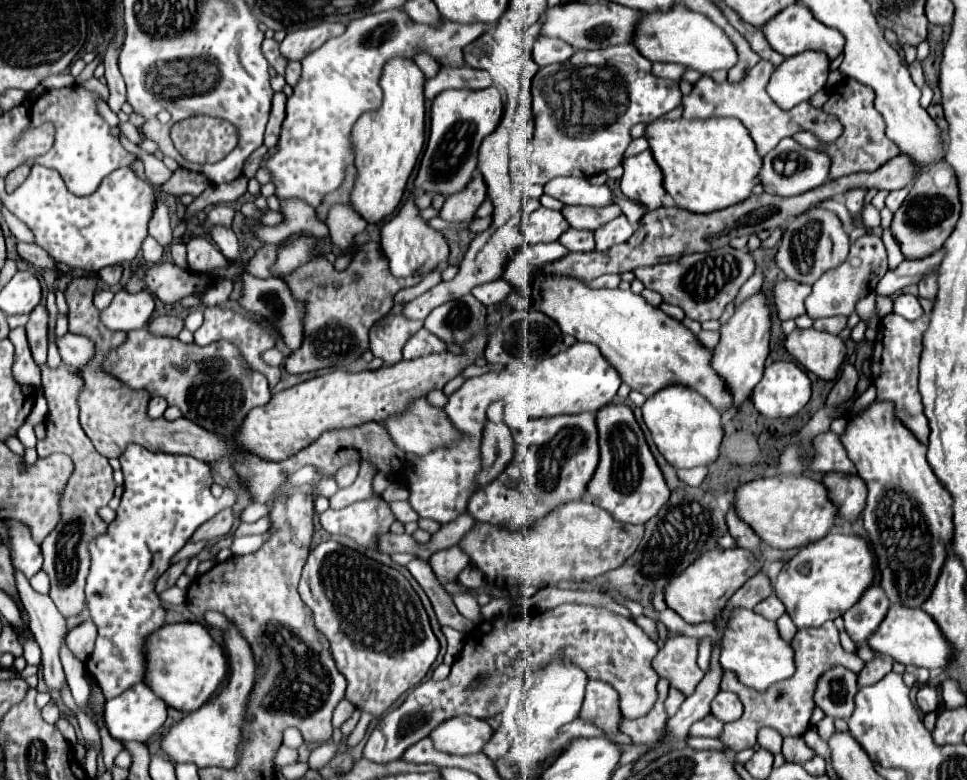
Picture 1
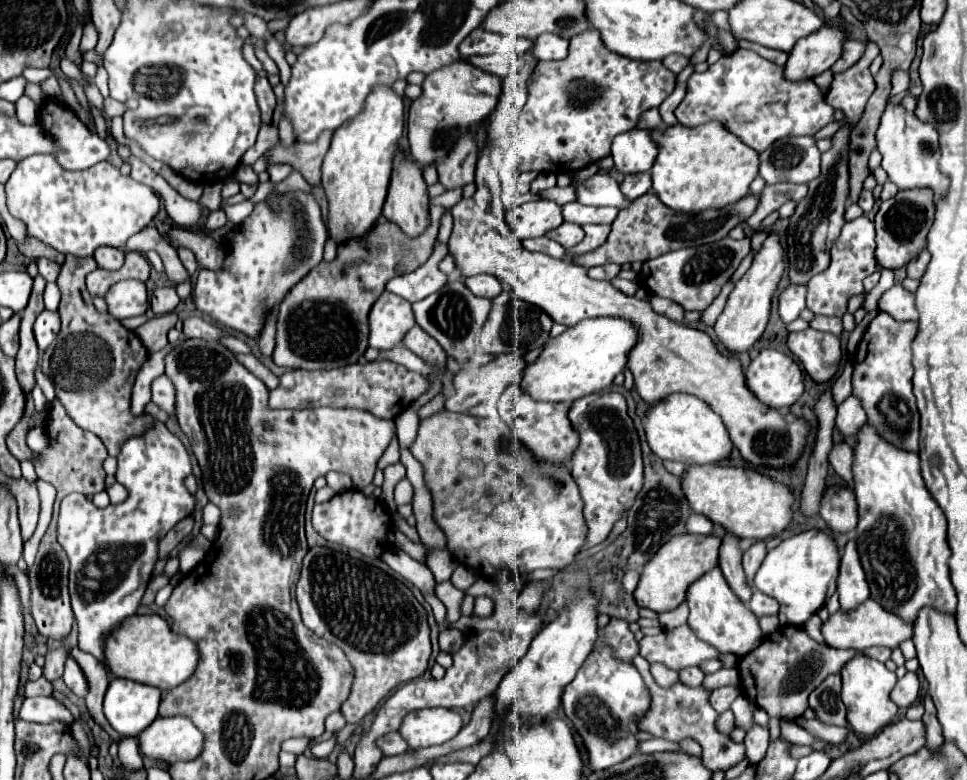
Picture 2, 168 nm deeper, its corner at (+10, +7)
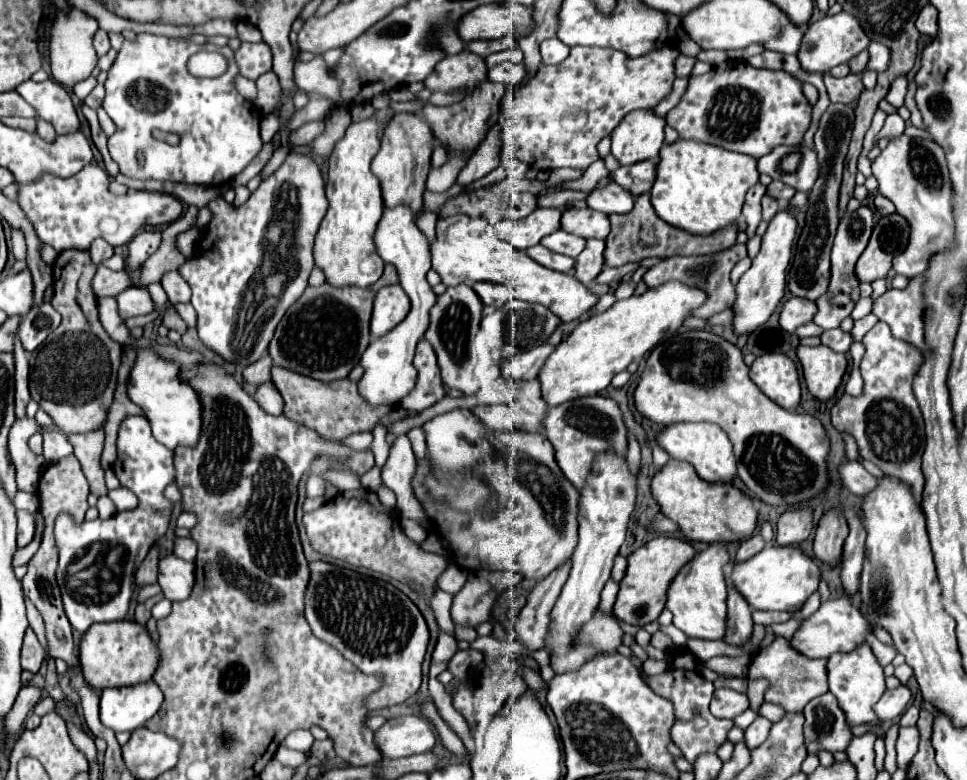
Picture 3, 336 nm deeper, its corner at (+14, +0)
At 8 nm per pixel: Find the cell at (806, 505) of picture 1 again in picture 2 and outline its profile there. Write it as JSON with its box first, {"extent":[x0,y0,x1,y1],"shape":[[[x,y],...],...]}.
{"extent":[682,466,792,540],"shape":[[[688,466],[682,476],[682,488],[692,512],[706,516],[736,538],[768,540],[780,534],[792,520],[792,490],[750,468]]]}

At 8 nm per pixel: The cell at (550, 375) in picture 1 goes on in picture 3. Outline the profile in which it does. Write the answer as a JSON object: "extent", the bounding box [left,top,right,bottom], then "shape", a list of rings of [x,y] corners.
{"extent":[538,281,704,407],"shape":[[[668,281],[660,289],[648,289],[644,295],[616,301],[604,313],[596,313],[564,339],[550,359],[540,369],[538,381],[542,385],[542,397],[550,407],[562,405],[572,399],[602,393],[614,375],[624,371],[634,359],[642,359],[660,339],[678,331],[682,321],[690,315],[690,309],[704,303],[704,293],[684,287],[682,283]]]}

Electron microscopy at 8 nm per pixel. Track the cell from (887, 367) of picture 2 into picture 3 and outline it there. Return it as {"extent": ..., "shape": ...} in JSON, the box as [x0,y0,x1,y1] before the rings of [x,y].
{"extent":[832,321,924,501],"shape":[[[882,321],[876,323],[866,333],[866,337],[862,339],[862,345],[866,347],[866,353],[860,363],[860,371],[862,371],[862,379],[864,379],[862,395],[852,397],[852,395],[844,393],[832,407],[832,425],[842,433],[852,433],[858,443],[860,455],[864,459],[872,461],[874,465],[878,465],[882,469],[882,473],[894,475],[894,477],[900,477],[902,481],[906,481],[912,487],[916,499],[920,501],[922,487],[924,487],[924,475],[920,471],[920,457],[924,453],[924,421],[922,421],[918,403],[912,395],[912,379],[914,379],[916,369],[922,361],[922,353],[912,343],[896,339],[890,331],[890,327]]]}

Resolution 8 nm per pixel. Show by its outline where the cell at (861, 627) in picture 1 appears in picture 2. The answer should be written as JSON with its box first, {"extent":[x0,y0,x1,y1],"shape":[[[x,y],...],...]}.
{"extent":[838,538,870,610],"shape":[[[854,538],[846,542],[846,548],[840,560],[838,594],[840,594],[840,608],[844,610],[850,610],[870,598],[870,588],[860,564],[860,554],[858,554]]]}

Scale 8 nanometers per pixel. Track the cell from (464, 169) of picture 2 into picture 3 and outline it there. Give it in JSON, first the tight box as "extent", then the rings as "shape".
{"extent":[424,81,506,157],"shape":[[[486,81],[482,83],[480,91],[468,95],[466,99],[446,105],[446,107],[434,107],[426,105],[424,107],[424,117],[432,129],[432,135],[448,149],[448,155],[462,155],[462,157],[472,157],[480,143],[484,141],[486,133],[498,123],[500,119],[500,103],[506,95],[506,85]]]}

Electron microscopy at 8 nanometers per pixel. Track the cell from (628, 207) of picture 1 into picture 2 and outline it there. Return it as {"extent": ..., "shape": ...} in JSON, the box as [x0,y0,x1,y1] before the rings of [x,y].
{"extent":[620,172,652,202],"shape":[[[638,172],[636,176],[624,176],[624,182],[620,184],[620,190],[624,192],[624,196],[628,198],[628,202],[640,198],[642,194],[646,194],[652,186],[650,180],[650,172]]]}

